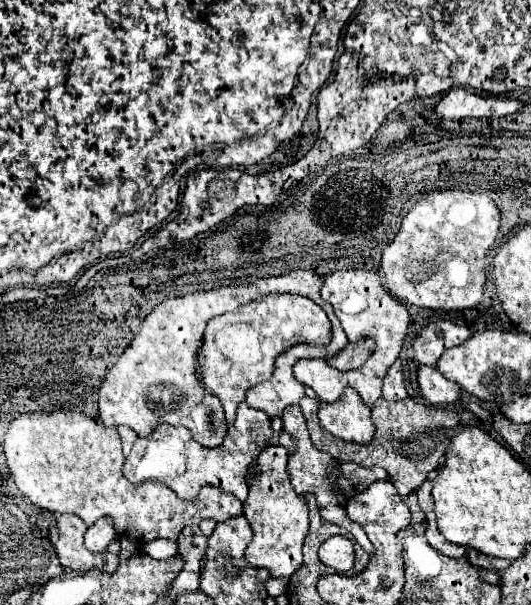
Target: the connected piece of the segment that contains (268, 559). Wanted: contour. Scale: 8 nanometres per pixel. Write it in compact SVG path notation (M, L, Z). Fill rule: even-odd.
M284 446L264 448L256 460L256 476L244 502L244 516L254 530L244 558L256 568L266 568L272 578L290 578L302 566L302 542L310 524L308 506L304 498L294 492L286 466L288 450Z

